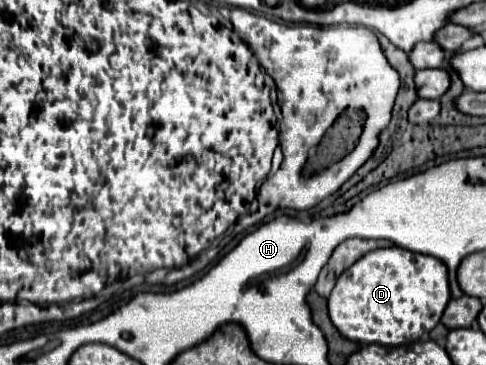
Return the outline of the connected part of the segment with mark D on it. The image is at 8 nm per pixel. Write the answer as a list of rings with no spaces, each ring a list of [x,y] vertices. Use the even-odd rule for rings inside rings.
[[[390,246],[368,252],[348,272],[342,272],[328,298],[328,308],[334,326],[350,340],[404,346],[422,340],[440,322],[448,300],[450,286],[444,262]]]

